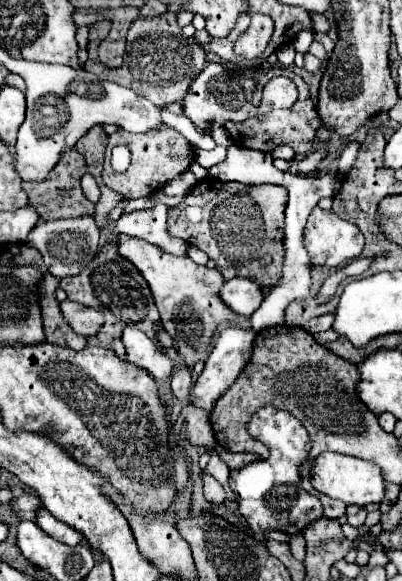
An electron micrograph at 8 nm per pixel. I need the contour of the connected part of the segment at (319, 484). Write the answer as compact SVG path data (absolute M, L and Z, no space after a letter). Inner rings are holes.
M323 452L321 456L315 458L311 468L311 486L329 498L337 498L343 500L345 504L359 504L359 506L367 506L371 502L379 504L385 496L385 486L379 466L361 458L343 456L335 452Z

